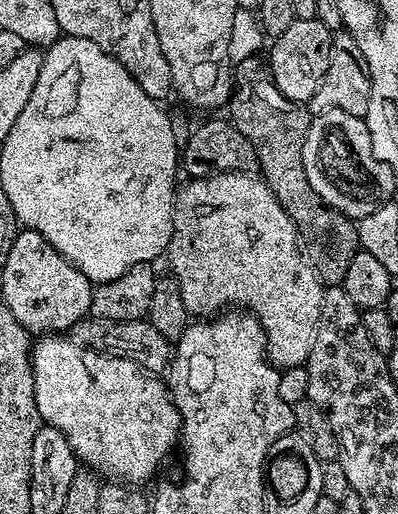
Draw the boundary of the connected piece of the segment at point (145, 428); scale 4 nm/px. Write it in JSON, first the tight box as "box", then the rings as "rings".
{"box":[30,334,182,485],"rings":[[[46,334],[39,340],[42,341],[33,345],[30,358],[39,421],[47,428],[60,430],[83,465],[114,482],[145,485],[145,480],[157,474],[162,459],[173,448],[175,451],[180,440],[182,419],[169,387],[163,381],[161,384],[157,375],[147,372],[137,359],[85,348],[62,334]]]}

